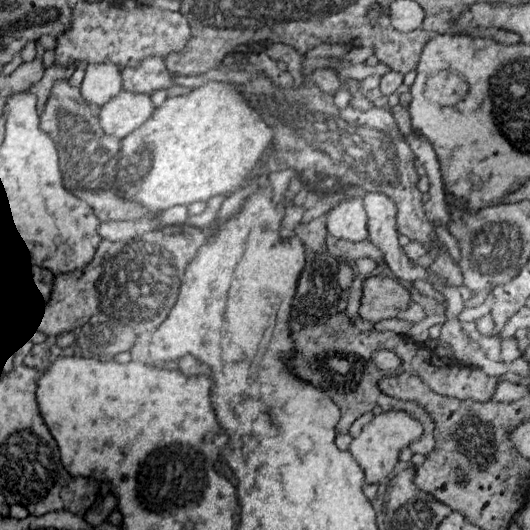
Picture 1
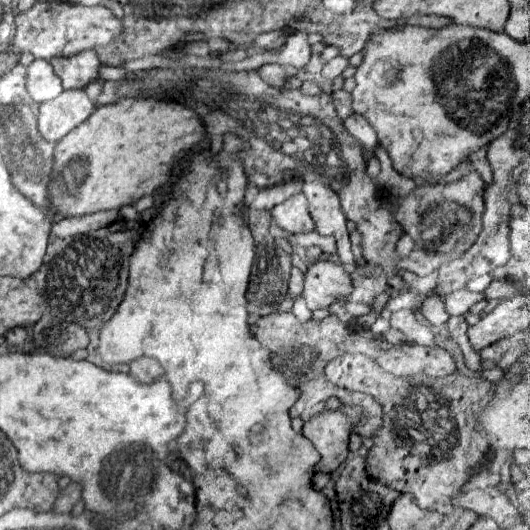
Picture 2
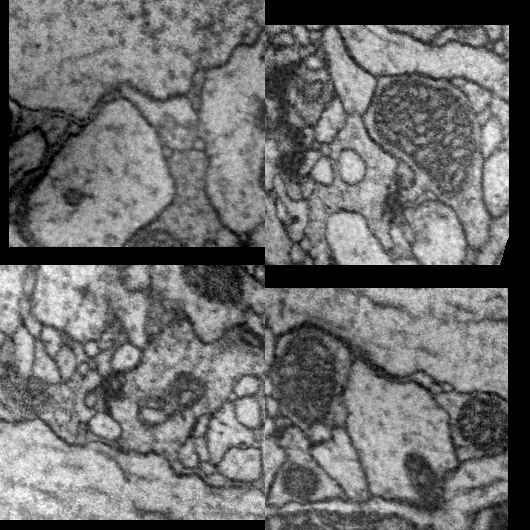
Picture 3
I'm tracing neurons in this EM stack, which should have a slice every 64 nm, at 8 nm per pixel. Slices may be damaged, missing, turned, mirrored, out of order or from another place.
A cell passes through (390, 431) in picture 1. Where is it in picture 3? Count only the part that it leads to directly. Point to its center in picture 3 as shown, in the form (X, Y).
(440, 243)

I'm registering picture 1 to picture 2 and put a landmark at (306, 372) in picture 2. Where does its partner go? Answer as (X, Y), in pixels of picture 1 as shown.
(353, 384)

